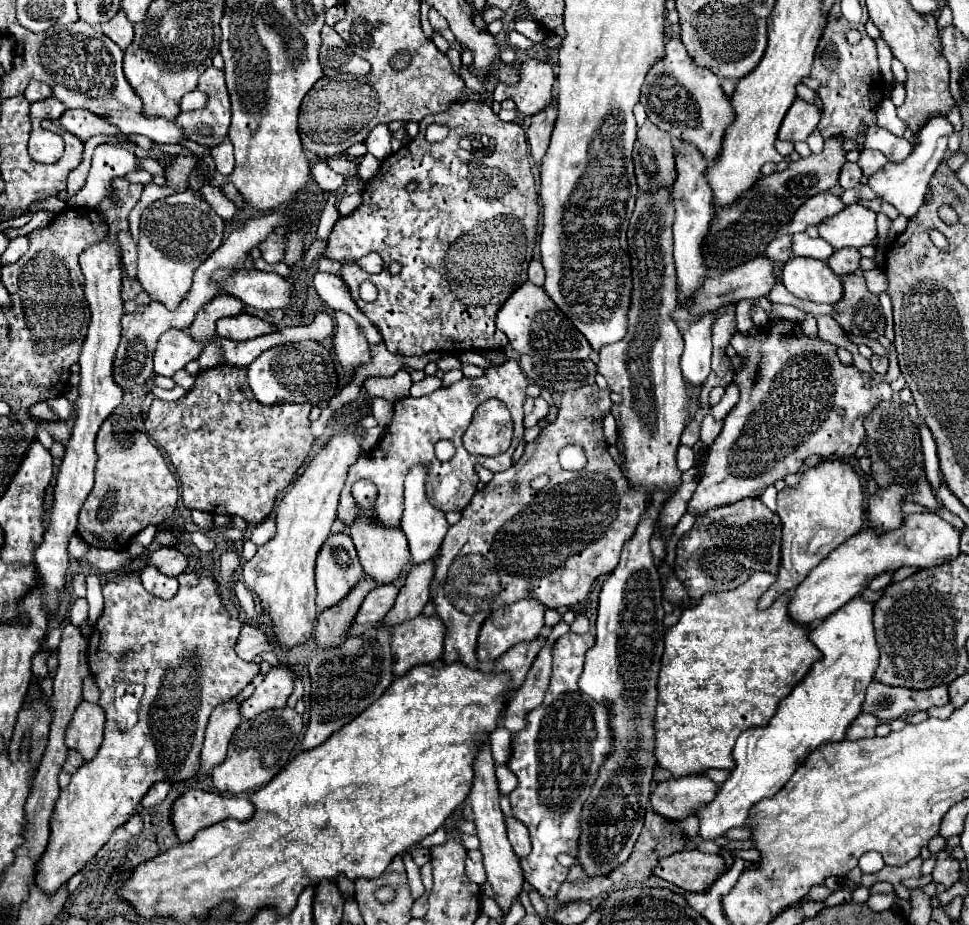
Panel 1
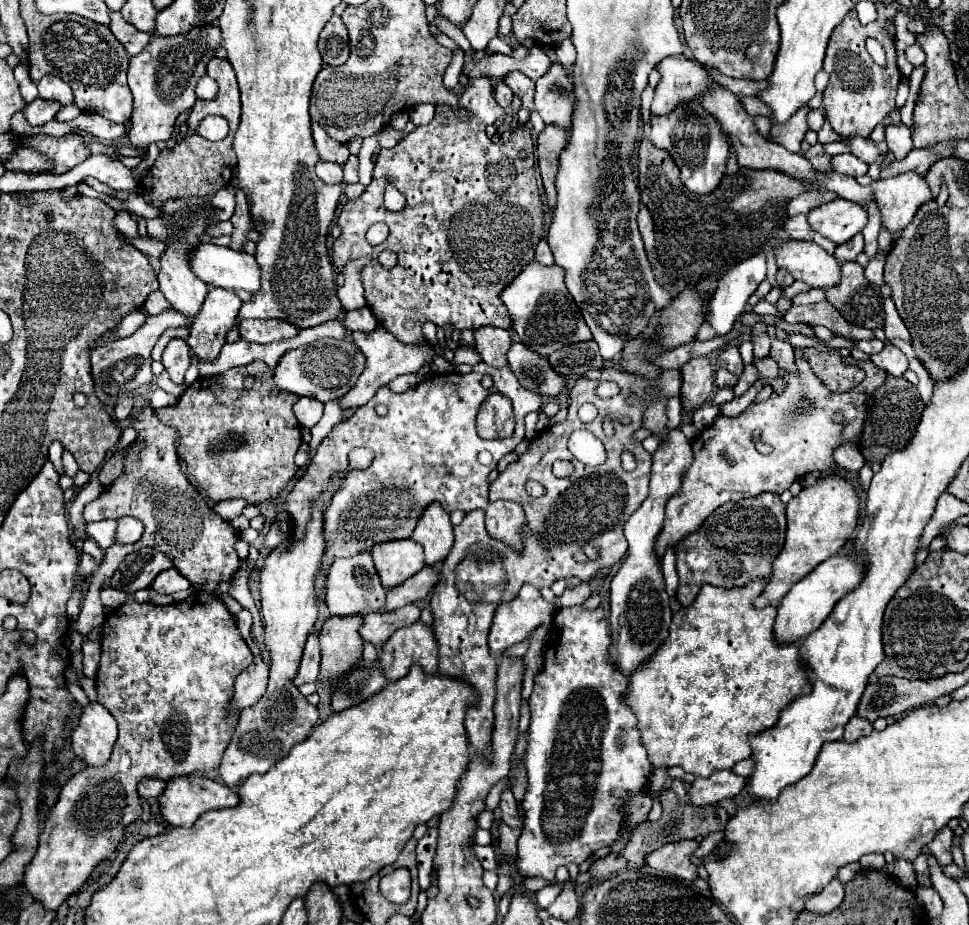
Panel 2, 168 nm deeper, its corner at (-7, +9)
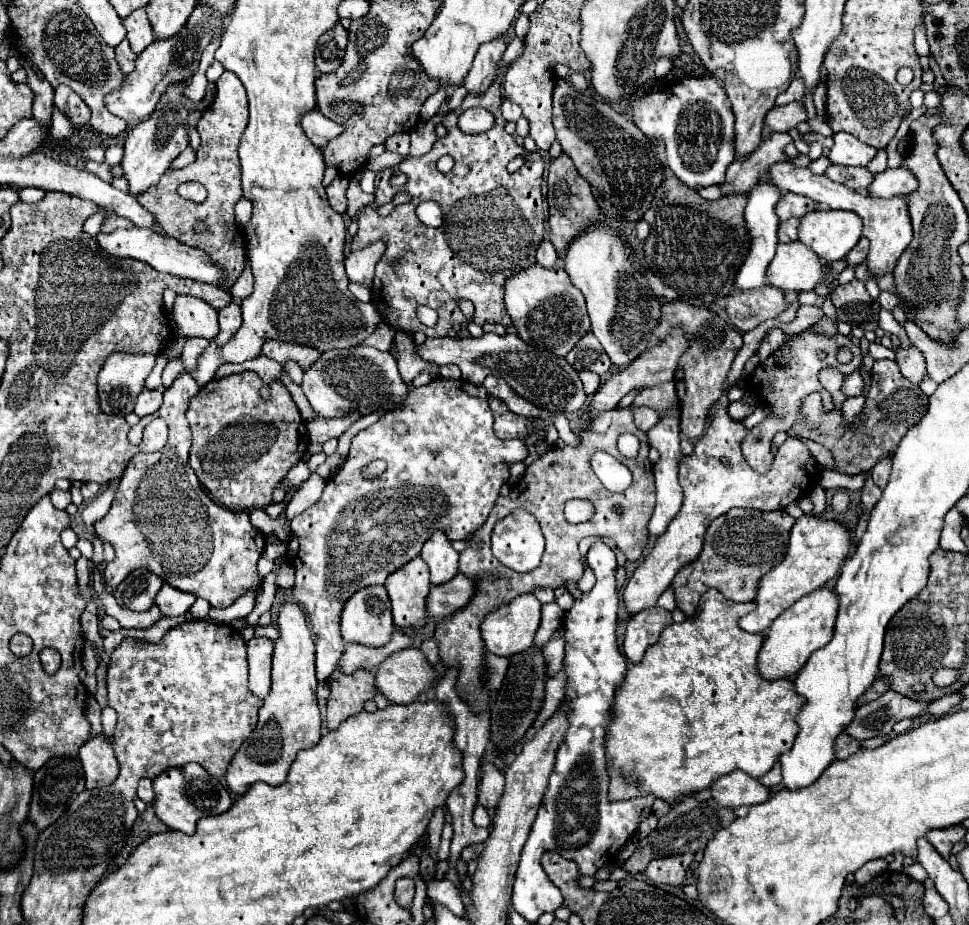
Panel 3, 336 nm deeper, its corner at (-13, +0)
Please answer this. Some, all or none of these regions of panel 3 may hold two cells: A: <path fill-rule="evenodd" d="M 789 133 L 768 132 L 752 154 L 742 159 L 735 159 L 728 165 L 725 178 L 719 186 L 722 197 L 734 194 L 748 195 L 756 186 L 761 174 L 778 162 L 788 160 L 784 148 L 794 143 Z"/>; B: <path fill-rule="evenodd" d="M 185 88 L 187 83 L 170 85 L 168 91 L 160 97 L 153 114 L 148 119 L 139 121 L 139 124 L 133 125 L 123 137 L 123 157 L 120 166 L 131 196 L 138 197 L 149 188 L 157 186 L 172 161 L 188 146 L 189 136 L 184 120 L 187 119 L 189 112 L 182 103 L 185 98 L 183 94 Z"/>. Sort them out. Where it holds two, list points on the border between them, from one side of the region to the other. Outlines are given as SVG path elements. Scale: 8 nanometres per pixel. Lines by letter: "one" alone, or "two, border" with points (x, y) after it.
A: one
B: one

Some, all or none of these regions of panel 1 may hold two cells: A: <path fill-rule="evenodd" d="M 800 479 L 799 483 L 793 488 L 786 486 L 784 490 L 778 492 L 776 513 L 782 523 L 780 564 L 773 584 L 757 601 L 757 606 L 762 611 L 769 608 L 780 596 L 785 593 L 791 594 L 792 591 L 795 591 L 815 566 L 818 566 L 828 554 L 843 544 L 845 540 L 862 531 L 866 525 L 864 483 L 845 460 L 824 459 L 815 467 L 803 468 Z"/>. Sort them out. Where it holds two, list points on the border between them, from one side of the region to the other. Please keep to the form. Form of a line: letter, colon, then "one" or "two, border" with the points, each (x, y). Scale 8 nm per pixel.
A: one

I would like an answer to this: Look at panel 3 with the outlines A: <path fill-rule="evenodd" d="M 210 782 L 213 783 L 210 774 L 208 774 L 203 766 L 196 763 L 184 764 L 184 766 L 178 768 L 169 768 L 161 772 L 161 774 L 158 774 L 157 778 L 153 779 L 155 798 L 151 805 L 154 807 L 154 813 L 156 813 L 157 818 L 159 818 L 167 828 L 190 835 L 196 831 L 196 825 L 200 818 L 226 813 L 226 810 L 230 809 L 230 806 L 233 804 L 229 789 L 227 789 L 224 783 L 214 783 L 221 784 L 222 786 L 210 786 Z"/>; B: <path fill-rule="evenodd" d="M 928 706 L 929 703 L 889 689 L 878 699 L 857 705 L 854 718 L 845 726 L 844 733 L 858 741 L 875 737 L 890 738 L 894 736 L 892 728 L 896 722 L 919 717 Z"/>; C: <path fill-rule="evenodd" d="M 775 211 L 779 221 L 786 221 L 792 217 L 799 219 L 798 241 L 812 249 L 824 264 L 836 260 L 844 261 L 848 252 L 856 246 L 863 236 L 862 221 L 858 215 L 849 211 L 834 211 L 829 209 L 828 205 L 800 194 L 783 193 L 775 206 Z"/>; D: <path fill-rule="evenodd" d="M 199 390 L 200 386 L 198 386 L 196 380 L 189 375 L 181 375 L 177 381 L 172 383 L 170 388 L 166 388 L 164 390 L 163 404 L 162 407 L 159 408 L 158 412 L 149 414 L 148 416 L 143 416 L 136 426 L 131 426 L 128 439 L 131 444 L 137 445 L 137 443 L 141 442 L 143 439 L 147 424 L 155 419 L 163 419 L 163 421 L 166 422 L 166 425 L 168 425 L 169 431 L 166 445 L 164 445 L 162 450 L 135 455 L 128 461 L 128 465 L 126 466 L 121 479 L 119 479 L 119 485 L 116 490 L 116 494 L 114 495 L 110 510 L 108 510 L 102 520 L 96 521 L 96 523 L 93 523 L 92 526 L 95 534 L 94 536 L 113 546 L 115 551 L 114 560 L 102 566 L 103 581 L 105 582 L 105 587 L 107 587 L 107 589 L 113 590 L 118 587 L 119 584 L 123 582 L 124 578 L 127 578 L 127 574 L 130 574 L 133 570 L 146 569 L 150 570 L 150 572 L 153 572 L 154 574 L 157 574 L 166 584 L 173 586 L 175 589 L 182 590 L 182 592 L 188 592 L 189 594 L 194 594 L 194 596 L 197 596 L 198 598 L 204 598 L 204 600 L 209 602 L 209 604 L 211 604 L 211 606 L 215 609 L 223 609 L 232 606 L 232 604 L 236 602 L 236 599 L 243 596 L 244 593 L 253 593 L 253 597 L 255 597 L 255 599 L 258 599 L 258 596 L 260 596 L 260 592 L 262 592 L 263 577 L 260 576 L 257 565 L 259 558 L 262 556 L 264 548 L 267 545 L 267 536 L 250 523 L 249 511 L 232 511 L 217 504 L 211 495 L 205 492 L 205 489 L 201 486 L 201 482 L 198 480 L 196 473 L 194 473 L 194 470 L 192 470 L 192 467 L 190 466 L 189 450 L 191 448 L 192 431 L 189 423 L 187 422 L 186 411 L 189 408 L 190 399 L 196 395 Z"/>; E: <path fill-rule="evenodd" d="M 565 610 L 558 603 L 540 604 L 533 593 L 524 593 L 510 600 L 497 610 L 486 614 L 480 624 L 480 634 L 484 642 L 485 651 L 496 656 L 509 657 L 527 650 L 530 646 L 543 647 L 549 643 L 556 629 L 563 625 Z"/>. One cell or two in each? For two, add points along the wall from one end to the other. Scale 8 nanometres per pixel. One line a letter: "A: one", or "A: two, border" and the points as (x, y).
A: one
B: one
C: two, border (828, 209), (812, 210), (798, 218)
D: one
E: two, border (542, 604), (540, 606), (540, 621), (535, 632), (533, 644)

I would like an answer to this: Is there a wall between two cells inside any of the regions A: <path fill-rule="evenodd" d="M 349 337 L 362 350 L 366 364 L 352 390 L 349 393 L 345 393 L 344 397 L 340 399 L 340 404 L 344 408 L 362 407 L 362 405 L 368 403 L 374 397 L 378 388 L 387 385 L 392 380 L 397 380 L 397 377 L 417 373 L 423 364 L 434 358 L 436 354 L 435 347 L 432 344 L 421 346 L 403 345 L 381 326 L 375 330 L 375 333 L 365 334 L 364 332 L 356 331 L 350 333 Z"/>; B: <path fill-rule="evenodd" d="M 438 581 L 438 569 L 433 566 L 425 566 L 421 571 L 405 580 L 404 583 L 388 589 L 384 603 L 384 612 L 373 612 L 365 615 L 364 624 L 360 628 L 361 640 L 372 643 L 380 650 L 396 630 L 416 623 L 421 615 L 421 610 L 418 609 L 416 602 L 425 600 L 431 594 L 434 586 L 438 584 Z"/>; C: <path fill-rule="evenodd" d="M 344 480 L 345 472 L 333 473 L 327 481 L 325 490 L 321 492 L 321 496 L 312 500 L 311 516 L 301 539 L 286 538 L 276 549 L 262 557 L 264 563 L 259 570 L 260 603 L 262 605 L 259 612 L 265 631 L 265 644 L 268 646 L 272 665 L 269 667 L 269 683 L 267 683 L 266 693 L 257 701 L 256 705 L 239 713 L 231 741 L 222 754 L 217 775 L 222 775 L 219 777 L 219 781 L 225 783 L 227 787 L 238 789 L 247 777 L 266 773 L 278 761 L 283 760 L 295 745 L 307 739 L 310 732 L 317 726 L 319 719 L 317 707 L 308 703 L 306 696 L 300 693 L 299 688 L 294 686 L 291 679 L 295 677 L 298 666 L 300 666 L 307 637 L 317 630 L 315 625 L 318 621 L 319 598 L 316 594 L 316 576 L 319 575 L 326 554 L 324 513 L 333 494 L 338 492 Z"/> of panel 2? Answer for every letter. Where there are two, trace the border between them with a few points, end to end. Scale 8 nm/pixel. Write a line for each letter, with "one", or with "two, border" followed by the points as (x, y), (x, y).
A: one
B: two, border (415, 602), (408, 602), (393, 610), (384, 610)
C: one

